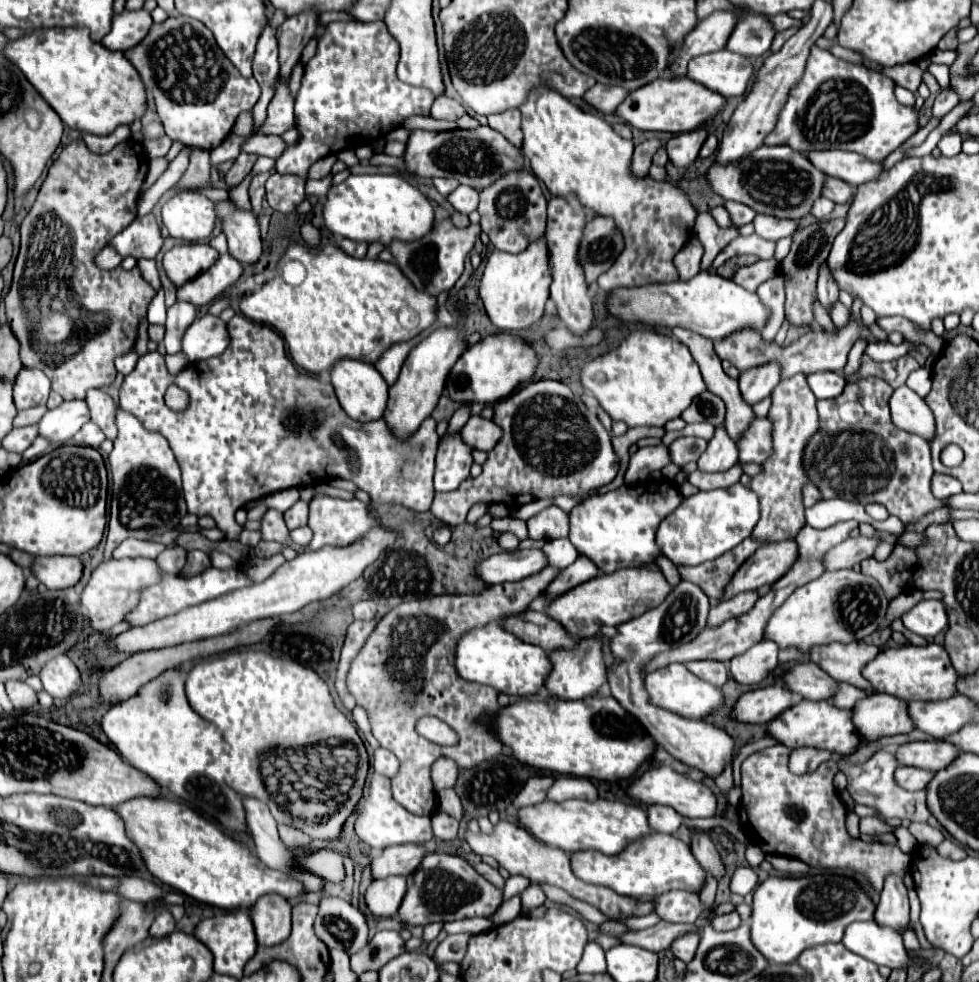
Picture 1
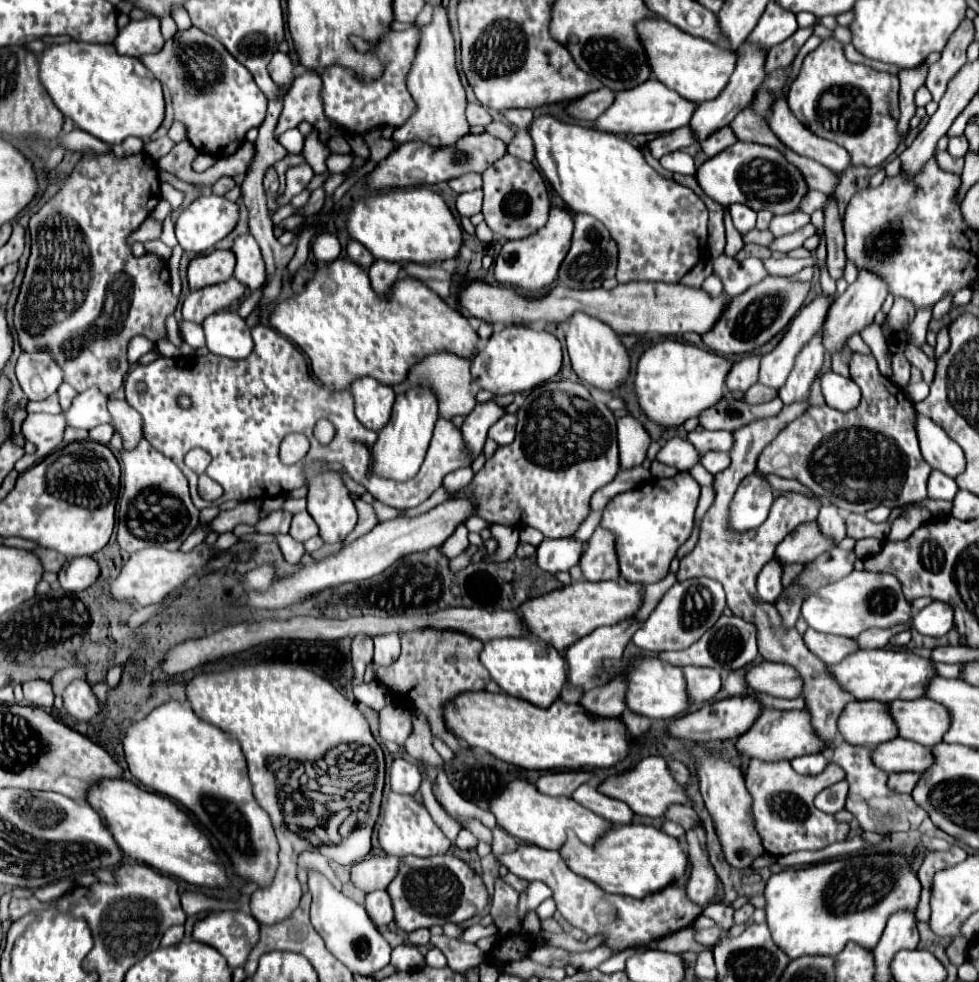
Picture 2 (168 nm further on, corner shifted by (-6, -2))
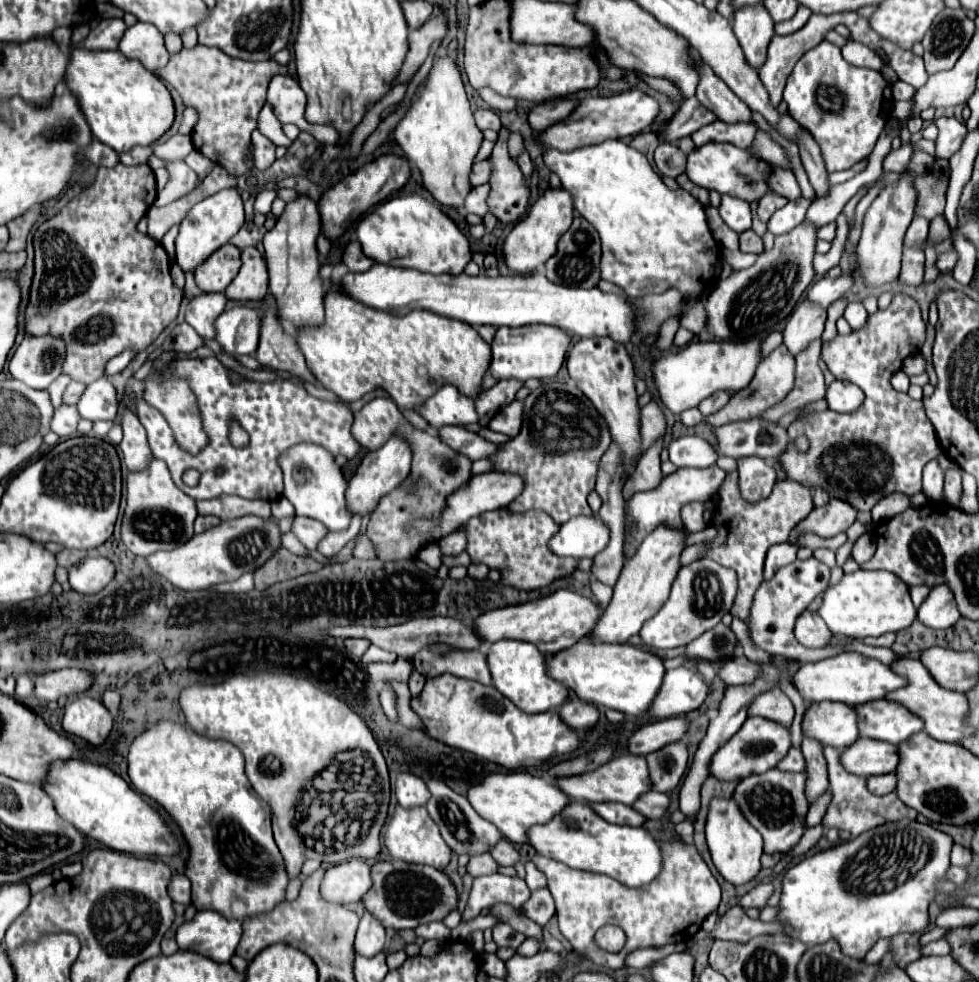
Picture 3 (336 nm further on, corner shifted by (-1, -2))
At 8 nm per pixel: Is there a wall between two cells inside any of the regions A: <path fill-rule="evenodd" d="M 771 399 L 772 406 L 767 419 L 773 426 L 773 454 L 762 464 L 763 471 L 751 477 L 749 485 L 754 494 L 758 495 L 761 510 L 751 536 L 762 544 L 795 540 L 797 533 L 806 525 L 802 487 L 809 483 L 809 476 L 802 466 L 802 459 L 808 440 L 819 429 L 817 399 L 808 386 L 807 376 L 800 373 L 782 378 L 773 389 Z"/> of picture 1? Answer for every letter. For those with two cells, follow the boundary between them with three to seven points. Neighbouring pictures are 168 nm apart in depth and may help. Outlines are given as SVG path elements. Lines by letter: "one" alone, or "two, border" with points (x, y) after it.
A: one

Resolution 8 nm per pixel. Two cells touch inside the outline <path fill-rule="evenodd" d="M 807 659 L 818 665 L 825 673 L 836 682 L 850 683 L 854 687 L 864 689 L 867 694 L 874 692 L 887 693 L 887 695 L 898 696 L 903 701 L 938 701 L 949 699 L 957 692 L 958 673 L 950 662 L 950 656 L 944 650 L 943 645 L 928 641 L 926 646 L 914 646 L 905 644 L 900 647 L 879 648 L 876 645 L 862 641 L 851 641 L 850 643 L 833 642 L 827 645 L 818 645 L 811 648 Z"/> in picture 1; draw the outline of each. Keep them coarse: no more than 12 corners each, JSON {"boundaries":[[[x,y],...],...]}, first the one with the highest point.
{"boundaries":[[[862,641],[811,648],[807,659],[836,682],[874,693],[862,668],[881,648]],[[943,645],[881,648],[862,668],[874,692],[938,701],[957,692]]]}

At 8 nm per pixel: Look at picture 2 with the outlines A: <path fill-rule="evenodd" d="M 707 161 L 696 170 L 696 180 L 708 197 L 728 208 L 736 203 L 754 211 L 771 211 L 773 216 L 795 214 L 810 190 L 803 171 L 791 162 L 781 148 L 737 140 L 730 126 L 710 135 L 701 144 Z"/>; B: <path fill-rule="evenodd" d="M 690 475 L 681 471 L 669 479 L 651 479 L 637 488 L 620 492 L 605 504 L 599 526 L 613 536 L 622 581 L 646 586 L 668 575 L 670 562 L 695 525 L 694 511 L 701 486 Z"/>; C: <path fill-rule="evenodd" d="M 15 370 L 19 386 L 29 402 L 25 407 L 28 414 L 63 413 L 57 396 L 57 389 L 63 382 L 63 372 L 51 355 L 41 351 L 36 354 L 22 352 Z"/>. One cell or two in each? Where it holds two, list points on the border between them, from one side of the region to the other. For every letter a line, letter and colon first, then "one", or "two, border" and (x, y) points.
A: two, border (736, 139), (730, 146), (708, 158)
B: one
C: two, border (56, 394), (54, 393), (44, 400), (32, 400), (29, 402)

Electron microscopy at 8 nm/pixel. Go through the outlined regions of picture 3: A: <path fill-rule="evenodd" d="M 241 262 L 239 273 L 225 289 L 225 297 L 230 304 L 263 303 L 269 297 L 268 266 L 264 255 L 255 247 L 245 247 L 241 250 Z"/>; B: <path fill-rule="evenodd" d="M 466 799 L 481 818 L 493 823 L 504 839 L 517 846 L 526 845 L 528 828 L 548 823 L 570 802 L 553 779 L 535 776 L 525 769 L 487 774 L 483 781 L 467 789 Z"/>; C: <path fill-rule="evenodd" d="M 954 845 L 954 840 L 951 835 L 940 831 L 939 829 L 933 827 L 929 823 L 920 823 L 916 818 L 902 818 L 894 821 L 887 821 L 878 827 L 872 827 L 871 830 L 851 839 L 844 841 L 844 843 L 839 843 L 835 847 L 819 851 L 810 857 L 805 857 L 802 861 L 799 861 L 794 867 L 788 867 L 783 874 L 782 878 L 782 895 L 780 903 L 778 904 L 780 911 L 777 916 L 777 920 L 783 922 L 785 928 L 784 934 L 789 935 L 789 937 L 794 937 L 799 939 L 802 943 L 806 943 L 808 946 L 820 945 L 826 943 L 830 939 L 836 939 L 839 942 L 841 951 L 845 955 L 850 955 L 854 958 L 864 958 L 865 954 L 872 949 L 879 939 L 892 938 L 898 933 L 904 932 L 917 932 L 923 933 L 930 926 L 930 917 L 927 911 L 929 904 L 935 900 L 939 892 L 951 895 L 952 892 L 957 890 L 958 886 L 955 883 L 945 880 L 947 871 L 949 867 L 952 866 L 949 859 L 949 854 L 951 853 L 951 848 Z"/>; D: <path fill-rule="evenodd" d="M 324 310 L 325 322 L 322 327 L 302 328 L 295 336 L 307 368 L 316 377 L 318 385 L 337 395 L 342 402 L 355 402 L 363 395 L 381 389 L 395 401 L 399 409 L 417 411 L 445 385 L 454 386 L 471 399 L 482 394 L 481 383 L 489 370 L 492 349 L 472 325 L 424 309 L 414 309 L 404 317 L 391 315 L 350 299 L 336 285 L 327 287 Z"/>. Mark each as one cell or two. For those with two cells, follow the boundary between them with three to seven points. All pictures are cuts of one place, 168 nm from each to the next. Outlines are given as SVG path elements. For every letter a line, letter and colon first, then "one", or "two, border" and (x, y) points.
A: one
B: one
C: one
D: one

